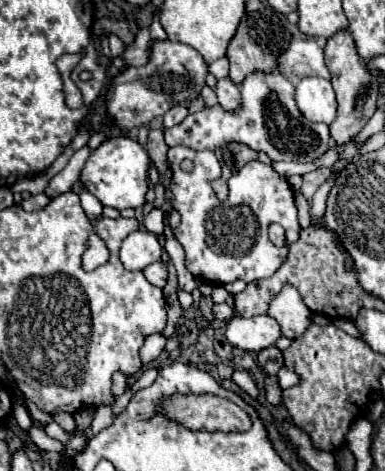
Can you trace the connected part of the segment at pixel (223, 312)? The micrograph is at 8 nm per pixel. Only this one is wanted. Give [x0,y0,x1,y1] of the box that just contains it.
[213,304,235,322]

